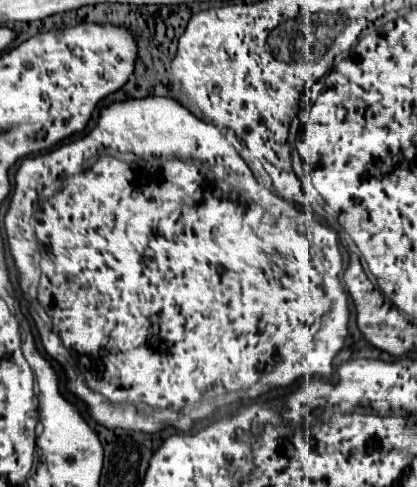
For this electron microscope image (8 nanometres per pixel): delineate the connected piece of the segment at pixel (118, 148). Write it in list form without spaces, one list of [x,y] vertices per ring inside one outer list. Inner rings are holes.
[[[146,96],[146,98],[140,98],[140,100],[136,100],[136,98],[132,98],[132,100],[122,100],[122,102],[114,102],[114,104],[110,104],[110,106],[104,106],[104,108],[100,110],[100,118],[98,118],[98,122],[96,122],[96,128],[94,128],[90,134],[86,134],[84,138],[74,140],[68,144],[62,144],[62,146],[58,146],[58,148],[54,148],[54,150],[50,150],[50,152],[46,152],[46,154],[32,156],[32,158],[24,158],[22,164],[18,166],[16,174],[14,174],[14,194],[12,194],[12,198],[10,198],[10,206],[8,206],[8,212],[6,212],[6,216],[4,216],[4,228],[6,228],[6,236],[8,236],[10,254],[12,254],[12,258],[14,258],[16,270],[18,270],[20,291],[24,295],[25,290],[25,294],[28,297],[34,297],[33,305],[39,305],[38,300],[40,300],[40,304],[46,308],[48,316],[52,318],[52,327],[45,323],[35,323],[47,355],[50,356],[48,350],[56,350],[57,346],[60,346],[60,350],[68,350],[68,354],[72,354],[72,360],[74,360],[74,362],[78,360],[78,356],[88,356],[88,360],[92,362],[90,370],[98,376],[98,384],[96,384],[96,386],[102,386],[102,388],[98,388],[98,392],[96,392],[94,388],[88,388],[84,374],[78,374],[78,372],[76,372],[76,376],[78,376],[78,394],[76,394],[76,396],[86,404],[88,414],[90,414],[98,424],[102,424],[104,428],[130,428],[130,430],[138,430],[138,432],[146,432],[146,434],[158,432],[158,426],[154,424],[152,416],[140,416],[140,414],[138,414],[136,406],[138,406],[138,404],[144,404],[144,406],[148,406],[150,410],[162,408],[162,410],[182,412],[184,408],[188,408],[188,410],[184,410],[184,412],[188,412],[188,418],[184,418],[186,422],[184,422],[184,430],[182,430],[182,432],[188,432],[196,420],[210,418],[210,416],[216,414],[218,408],[228,406],[228,404],[232,404],[234,400],[242,398],[242,394],[244,394],[246,390],[250,390],[254,384],[258,384],[258,382],[262,380],[262,372],[266,372],[266,370],[276,372],[276,370],[274,370],[274,364],[280,364],[280,376],[282,376],[280,380],[284,380],[284,376],[288,376],[288,386],[294,384],[294,382],[298,382],[298,380],[316,378],[316,376],[318,376],[318,378],[328,378],[328,380],[332,378],[332,362],[334,362],[336,354],[344,348],[344,342],[346,342],[346,336],[348,336],[348,318],[350,318],[348,296],[346,296],[345,286],[340,282],[339,278],[340,272],[343,271],[343,256],[338,236],[336,236],[336,232],[334,232],[329,225],[319,220],[310,210],[304,208],[304,214],[296,214],[296,204],[288,206],[288,200],[284,200],[286,198],[280,198],[280,194],[276,196],[276,194],[264,188],[264,184],[259,184],[259,179],[263,178],[263,175],[268,175],[268,172],[264,170],[264,166],[262,166],[262,162],[256,158],[256,154],[252,154],[252,152],[248,150],[248,144],[240,143],[242,140],[240,140],[232,130],[234,130],[236,134],[250,134],[250,126],[248,126],[248,128],[246,128],[246,126],[238,126],[238,122],[232,122],[232,126],[228,126],[228,128],[220,128],[218,124],[200,119],[192,114],[190,110],[186,110],[186,108],[177,100],[174,100],[174,98]],[[212,166],[222,166],[224,170],[228,170],[230,178],[228,178],[228,180],[216,180],[216,178],[214,178],[214,172],[212,172]],[[36,210],[42,212],[42,216],[44,216],[44,226],[52,226],[52,238],[48,240],[50,244],[46,244],[46,254],[50,256],[52,270],[48,270],[48,266],[44,266],[44,270],[40,269],[40,259],[38,258],[40,258],[40,254],[44,254],[44,246],[40,246],[40,252],[34,252],[32,249],[34,246],[34,238],[36,238],[36,230],[34,230],[34,220],[32,220],[32,218],[34,218],[34,212],[36,212]],[[296,238],[304,238],[304,250],[296,250],[296,246],[292,246],[292,242],[296,242]],[[58,290],[70,290],[70,292],[74,294],[74,298],[70,298],[68,302],[64,300],[64,302],[60,304],[60,300],[58,300]]]

